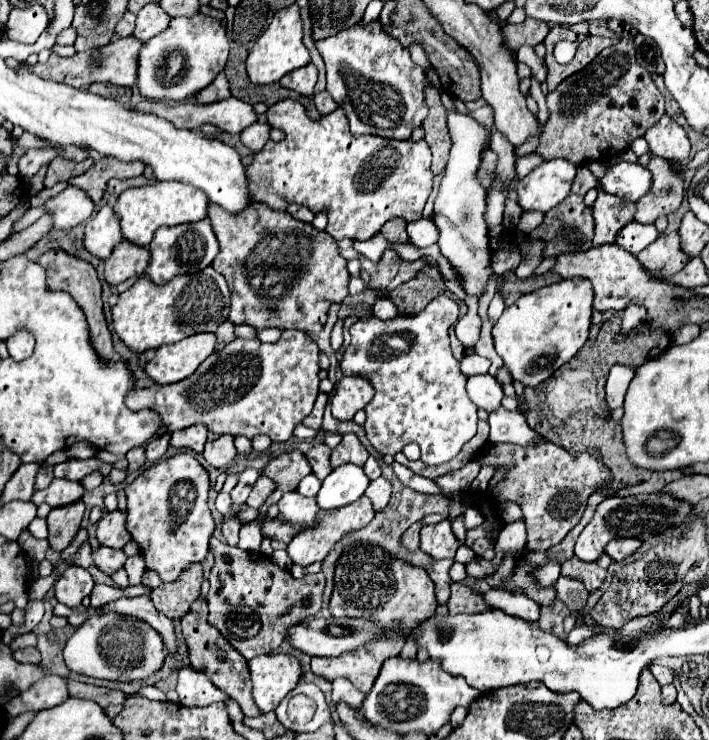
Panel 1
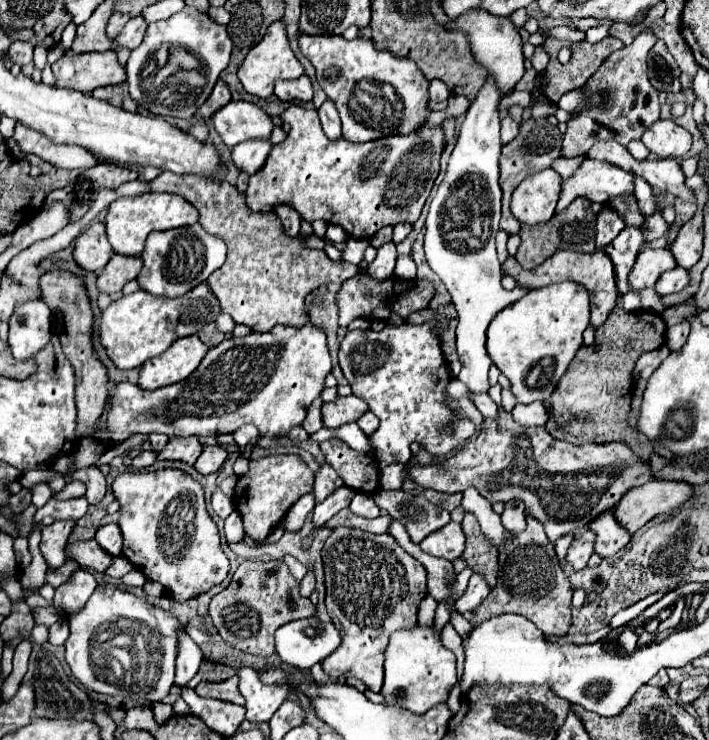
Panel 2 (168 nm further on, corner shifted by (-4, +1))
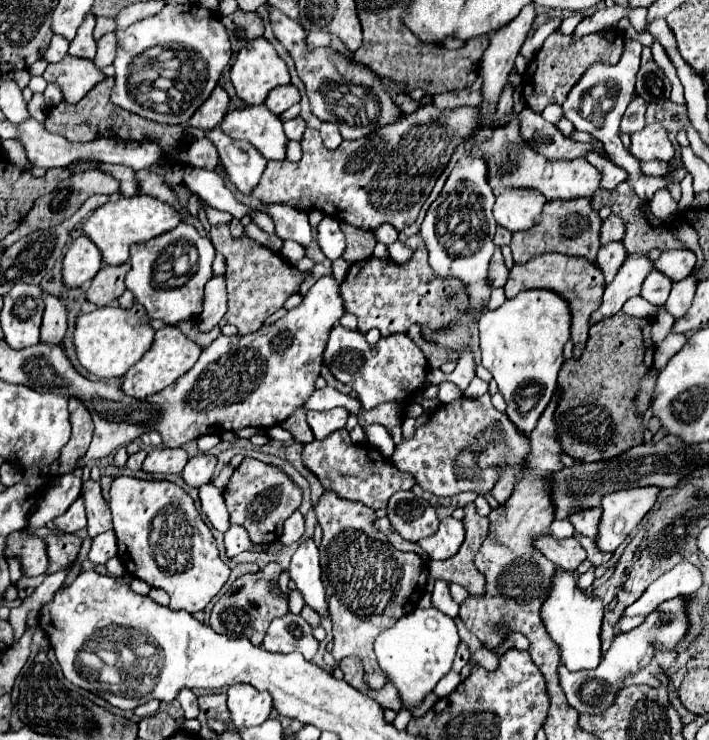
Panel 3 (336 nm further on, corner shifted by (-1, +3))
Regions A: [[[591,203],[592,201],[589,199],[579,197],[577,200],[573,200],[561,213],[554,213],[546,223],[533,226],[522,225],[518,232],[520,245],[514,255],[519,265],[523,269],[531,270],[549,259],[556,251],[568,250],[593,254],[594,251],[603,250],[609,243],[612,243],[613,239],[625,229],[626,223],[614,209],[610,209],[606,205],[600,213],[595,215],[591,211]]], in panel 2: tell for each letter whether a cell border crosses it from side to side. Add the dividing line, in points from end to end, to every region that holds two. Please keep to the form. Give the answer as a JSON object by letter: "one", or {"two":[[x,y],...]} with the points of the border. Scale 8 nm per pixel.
{"A":{"two":[[596,215],[595,232],[596,249]]}}

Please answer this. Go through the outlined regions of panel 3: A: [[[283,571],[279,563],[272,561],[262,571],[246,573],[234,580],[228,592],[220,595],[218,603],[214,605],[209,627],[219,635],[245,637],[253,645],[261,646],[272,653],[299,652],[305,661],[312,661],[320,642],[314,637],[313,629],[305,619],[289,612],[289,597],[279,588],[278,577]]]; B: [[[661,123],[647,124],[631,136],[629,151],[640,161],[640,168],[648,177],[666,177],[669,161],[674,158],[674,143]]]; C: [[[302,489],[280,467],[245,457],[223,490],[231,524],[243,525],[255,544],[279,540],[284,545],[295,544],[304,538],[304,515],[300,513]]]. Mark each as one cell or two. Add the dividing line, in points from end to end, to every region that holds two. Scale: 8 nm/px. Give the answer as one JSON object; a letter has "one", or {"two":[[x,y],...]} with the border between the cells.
{"A":{"two":[[289,612],[277,616],[268,625],[261,640],[261,646]]},"B":{"two":[[640,162],[653,158],[668,162]]},"C":{"two":[[297,509],[283,522],[279,539]]}}

